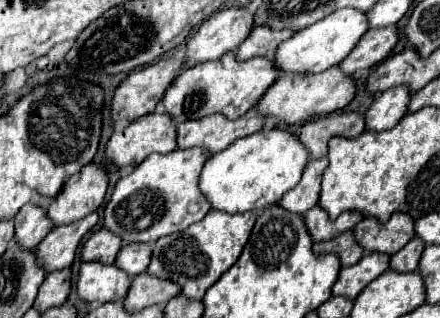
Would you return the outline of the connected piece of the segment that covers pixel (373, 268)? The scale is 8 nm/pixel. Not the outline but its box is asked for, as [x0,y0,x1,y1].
[332,254,388,298]

